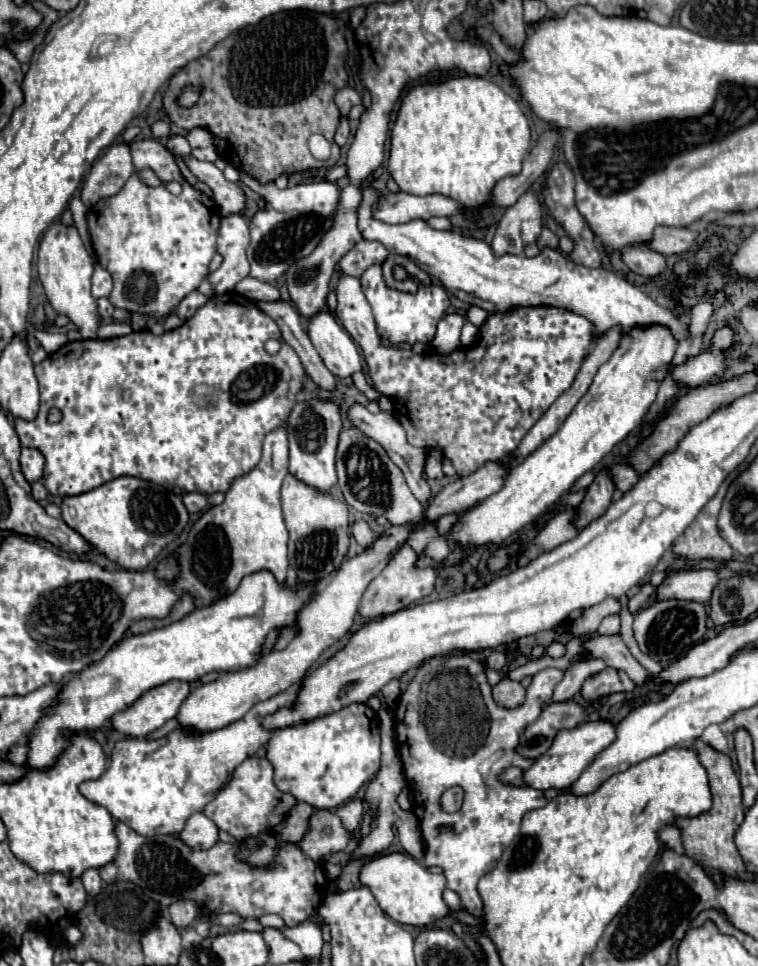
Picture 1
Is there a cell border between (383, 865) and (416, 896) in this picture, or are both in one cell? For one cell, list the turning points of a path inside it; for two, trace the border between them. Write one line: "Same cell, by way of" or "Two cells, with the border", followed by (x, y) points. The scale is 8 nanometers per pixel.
Same cell, by way of (416, 891)

